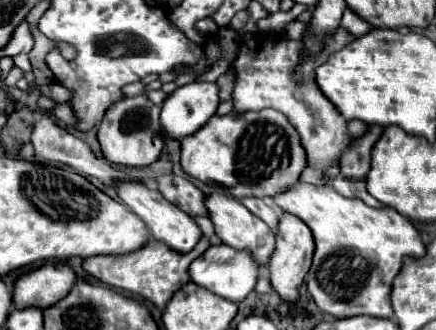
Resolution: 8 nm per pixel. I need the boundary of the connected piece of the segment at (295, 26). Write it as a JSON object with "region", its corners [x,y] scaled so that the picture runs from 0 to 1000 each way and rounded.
{"region":[[[674,61],[651,85],[649,100],[658,118],[679,124],[679,118],[688,118],[688,112],[693,112],[693,100],[697,100],[702,76],[704,70],[700,67]]]}

